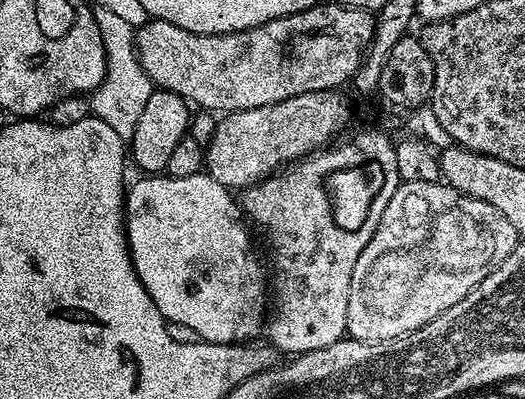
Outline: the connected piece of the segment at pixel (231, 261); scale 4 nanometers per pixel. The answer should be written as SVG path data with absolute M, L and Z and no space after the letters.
M150 173L143 179L146 180L142 183L142 203L131 202L128 207L126 243L130 246L136 273L144 289L148 289L148 297L156 301L156 309L160 309L167 323L190 325L201 317L202 311L194 299L200 298L202 291L190 283L182 283L182 255L202 255L202 267L206 270L205 342L246 345L257 340L254 338L263 334L264 316L268 311L268 275L263 260L262 263L258 260L250 244L251 228L235 192L205 173L192 177Z

